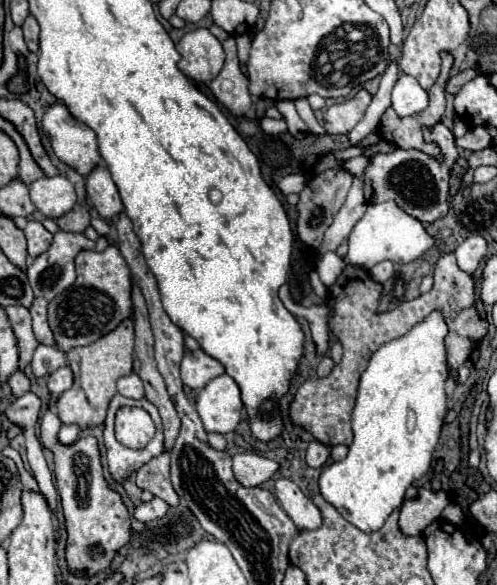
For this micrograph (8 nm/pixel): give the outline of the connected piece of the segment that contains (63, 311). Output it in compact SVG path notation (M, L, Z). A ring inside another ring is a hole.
M110 245L106 251L80 251L76 257L76 273L78 279L70 289L64 291L62 297L50 301L48 321L54 331L56 343L62 351L70 351L78 345L90 345L92 341L116 329L124 319L132 317L132 279L130 269L120 255L116 245Z

